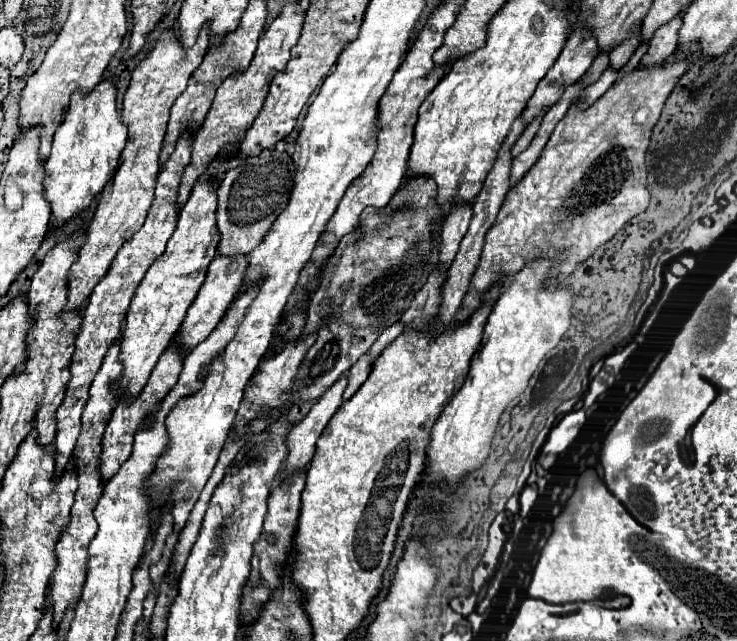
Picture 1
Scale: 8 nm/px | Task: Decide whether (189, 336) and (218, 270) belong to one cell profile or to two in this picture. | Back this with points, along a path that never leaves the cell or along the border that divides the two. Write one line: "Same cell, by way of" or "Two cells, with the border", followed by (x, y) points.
Same cell, by way of (188, 326), (220, 280)

